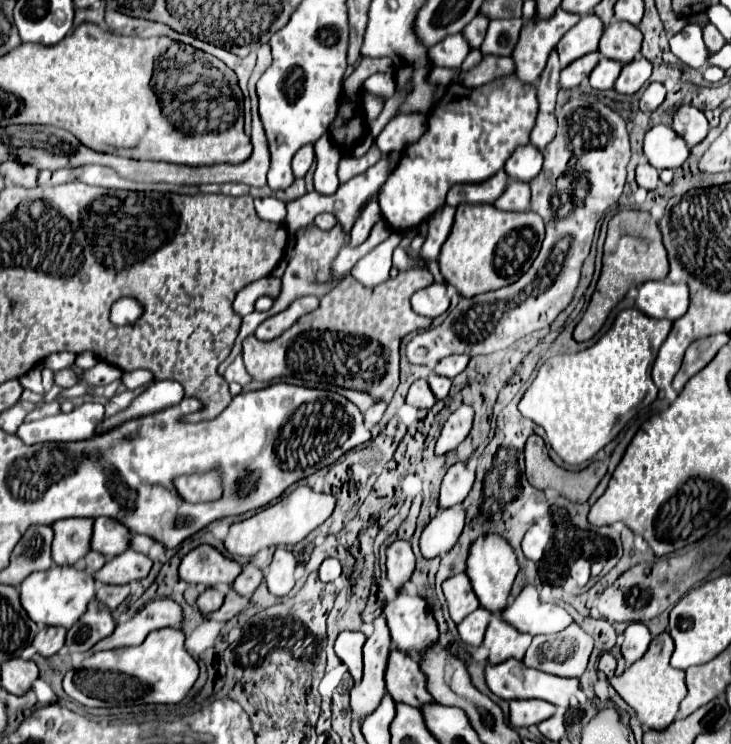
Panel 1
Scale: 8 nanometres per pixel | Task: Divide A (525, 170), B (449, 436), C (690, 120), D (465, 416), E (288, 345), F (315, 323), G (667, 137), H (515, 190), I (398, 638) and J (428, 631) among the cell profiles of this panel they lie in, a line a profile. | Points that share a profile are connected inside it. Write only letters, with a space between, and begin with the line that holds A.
A
B D
C
E F
G
H
I J

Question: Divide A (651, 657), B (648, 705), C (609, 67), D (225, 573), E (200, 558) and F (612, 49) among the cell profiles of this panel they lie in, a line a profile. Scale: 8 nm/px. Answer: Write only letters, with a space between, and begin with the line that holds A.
A B
C
D E
F

